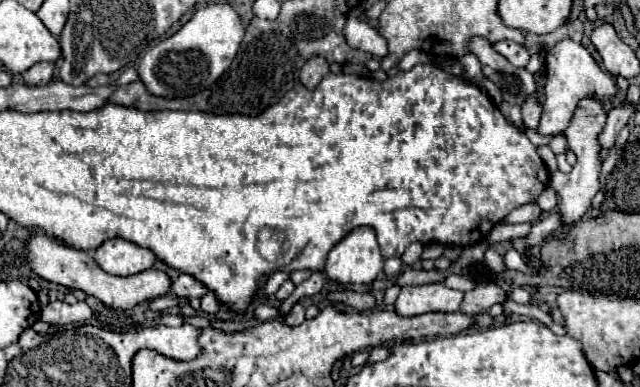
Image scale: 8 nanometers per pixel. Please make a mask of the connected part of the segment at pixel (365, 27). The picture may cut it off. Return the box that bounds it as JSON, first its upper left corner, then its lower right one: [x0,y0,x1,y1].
[345,18,389,58]

